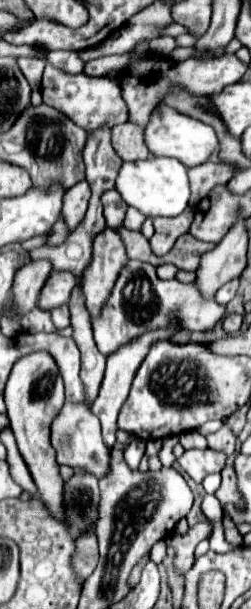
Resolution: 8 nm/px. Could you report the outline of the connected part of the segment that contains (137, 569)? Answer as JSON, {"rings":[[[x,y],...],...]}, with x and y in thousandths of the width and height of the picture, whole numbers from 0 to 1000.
{"rings":[[[582,910],[534,933],[526,933],[526,939],[518,939],[518,946],[510,951],[510,961],[530,967],[558,954],[558,943],[566,943],[566,933],[582,929],[598,923],[598,910]]]}

